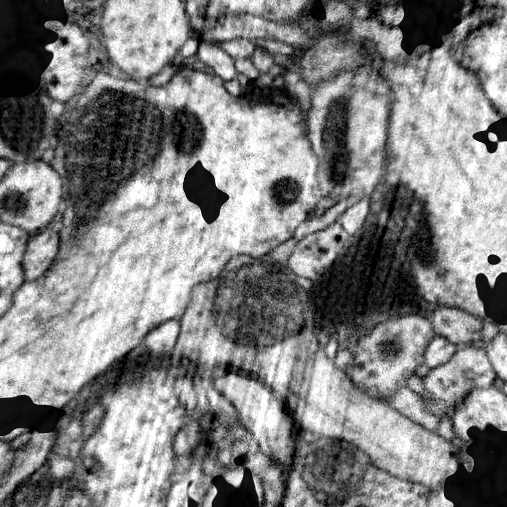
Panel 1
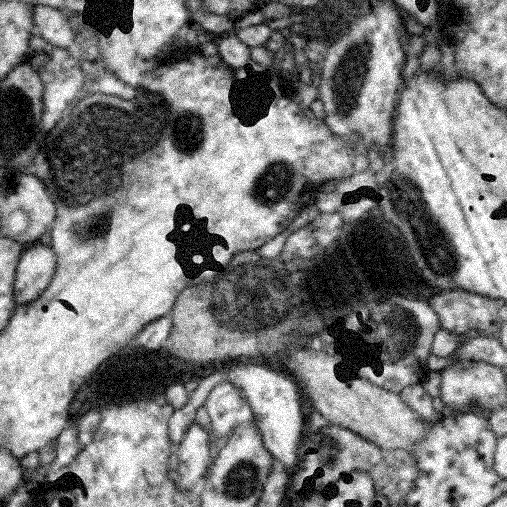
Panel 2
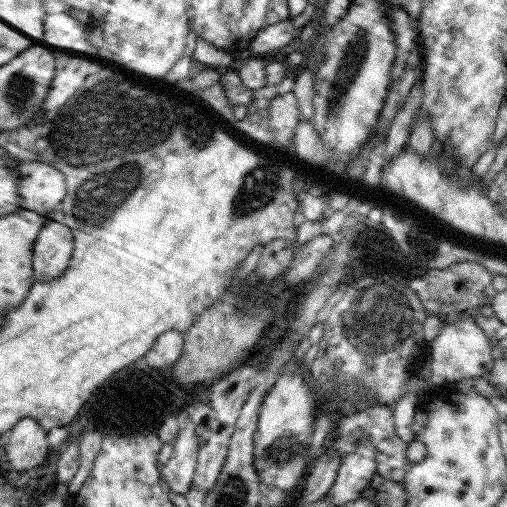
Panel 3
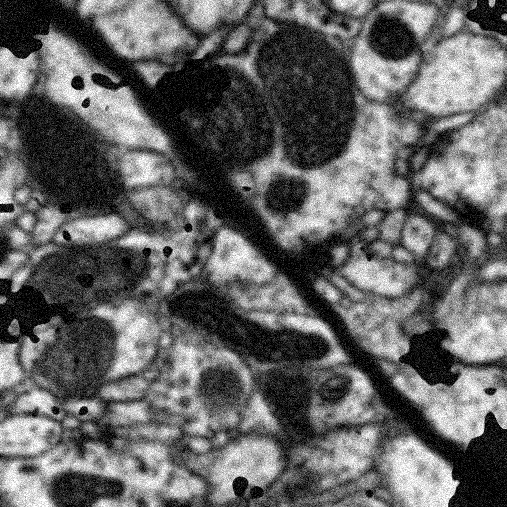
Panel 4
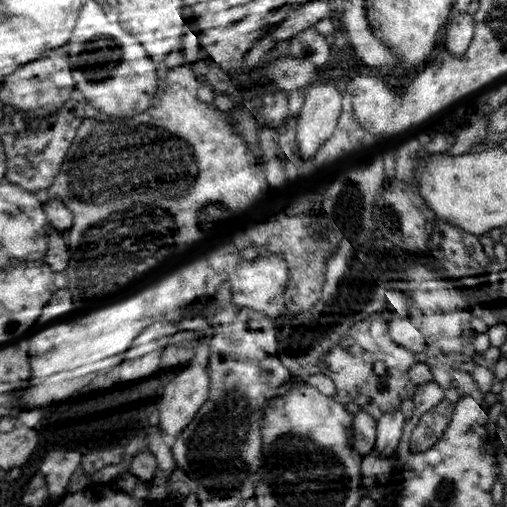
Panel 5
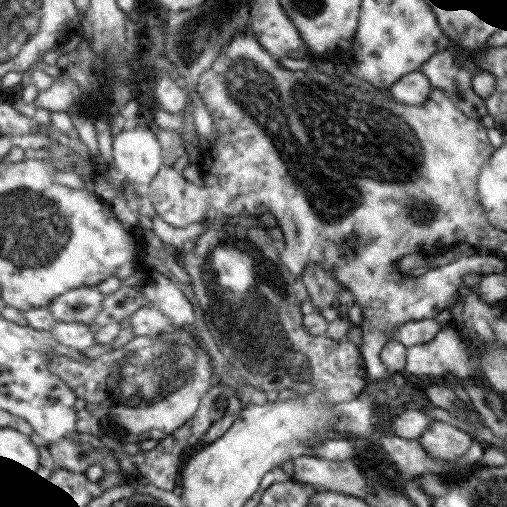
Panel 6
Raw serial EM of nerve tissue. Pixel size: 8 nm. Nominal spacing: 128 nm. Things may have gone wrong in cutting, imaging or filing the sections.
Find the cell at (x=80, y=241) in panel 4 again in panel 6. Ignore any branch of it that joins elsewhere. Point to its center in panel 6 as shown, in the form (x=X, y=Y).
(x=135, y=153)

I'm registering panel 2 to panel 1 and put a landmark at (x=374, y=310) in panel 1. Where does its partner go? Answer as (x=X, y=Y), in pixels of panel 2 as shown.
(x=381, y=296)

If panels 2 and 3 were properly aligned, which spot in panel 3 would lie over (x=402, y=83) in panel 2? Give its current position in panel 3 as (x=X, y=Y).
(x=379, y=121)

